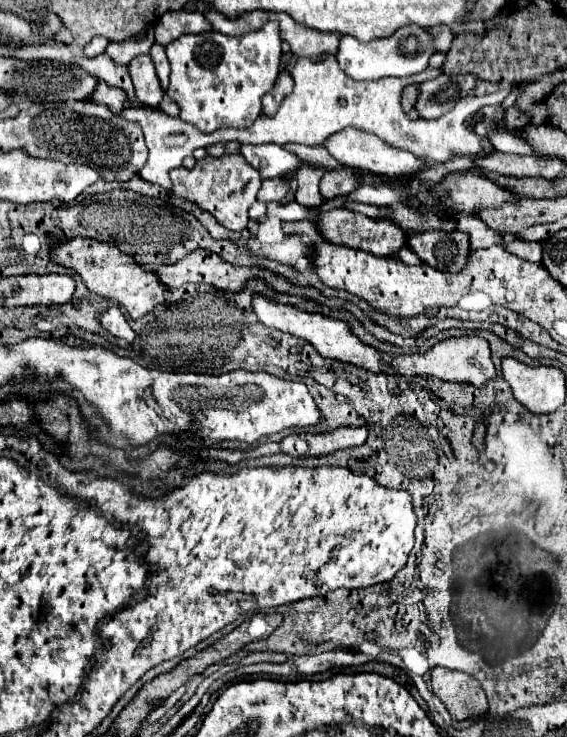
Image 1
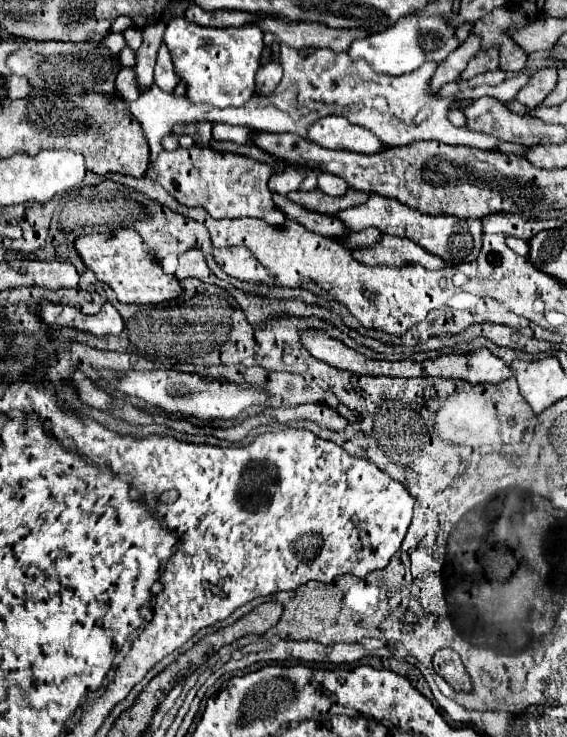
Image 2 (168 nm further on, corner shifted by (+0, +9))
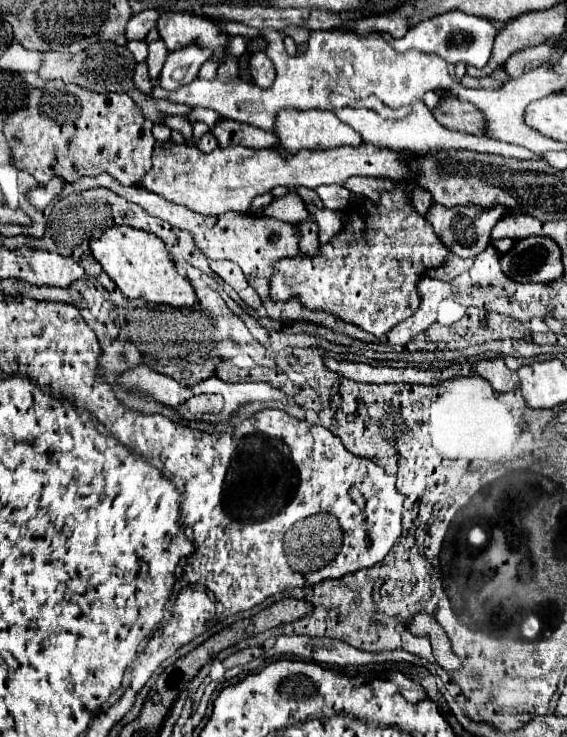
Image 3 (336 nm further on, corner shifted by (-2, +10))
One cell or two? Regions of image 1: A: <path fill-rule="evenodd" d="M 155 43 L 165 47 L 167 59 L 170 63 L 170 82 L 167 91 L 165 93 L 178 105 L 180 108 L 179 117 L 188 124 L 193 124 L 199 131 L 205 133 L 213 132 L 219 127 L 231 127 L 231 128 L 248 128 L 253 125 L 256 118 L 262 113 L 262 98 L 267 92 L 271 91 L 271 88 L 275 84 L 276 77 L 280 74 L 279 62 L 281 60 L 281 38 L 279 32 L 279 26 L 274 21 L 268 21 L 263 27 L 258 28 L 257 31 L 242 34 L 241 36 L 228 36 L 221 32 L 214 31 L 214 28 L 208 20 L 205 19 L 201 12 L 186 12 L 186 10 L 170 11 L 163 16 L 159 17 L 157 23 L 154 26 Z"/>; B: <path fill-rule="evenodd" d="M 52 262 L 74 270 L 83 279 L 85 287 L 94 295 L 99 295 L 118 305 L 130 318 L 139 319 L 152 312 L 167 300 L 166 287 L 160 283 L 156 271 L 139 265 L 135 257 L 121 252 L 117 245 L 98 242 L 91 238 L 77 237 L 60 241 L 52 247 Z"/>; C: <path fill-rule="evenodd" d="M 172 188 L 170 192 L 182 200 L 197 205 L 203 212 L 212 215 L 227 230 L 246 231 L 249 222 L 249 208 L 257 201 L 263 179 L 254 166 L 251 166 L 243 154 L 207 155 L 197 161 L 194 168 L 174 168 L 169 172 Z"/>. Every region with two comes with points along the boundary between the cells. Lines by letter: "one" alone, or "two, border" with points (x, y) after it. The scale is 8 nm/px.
A: two, border (213, 31), (185, 32), (164, 46)
B: one
C: one

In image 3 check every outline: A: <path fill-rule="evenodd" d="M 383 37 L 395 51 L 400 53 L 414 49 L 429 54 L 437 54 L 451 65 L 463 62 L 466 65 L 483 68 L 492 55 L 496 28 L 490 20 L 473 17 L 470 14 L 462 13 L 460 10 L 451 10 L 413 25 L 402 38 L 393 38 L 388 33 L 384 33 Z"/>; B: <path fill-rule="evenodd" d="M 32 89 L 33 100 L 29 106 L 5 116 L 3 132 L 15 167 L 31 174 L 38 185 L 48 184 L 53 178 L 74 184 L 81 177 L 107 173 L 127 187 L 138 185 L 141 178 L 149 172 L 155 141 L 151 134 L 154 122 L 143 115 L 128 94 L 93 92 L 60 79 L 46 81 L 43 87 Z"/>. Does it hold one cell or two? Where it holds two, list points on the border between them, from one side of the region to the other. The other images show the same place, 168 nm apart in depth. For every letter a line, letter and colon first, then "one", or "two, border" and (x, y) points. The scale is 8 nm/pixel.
A: one
B: one

